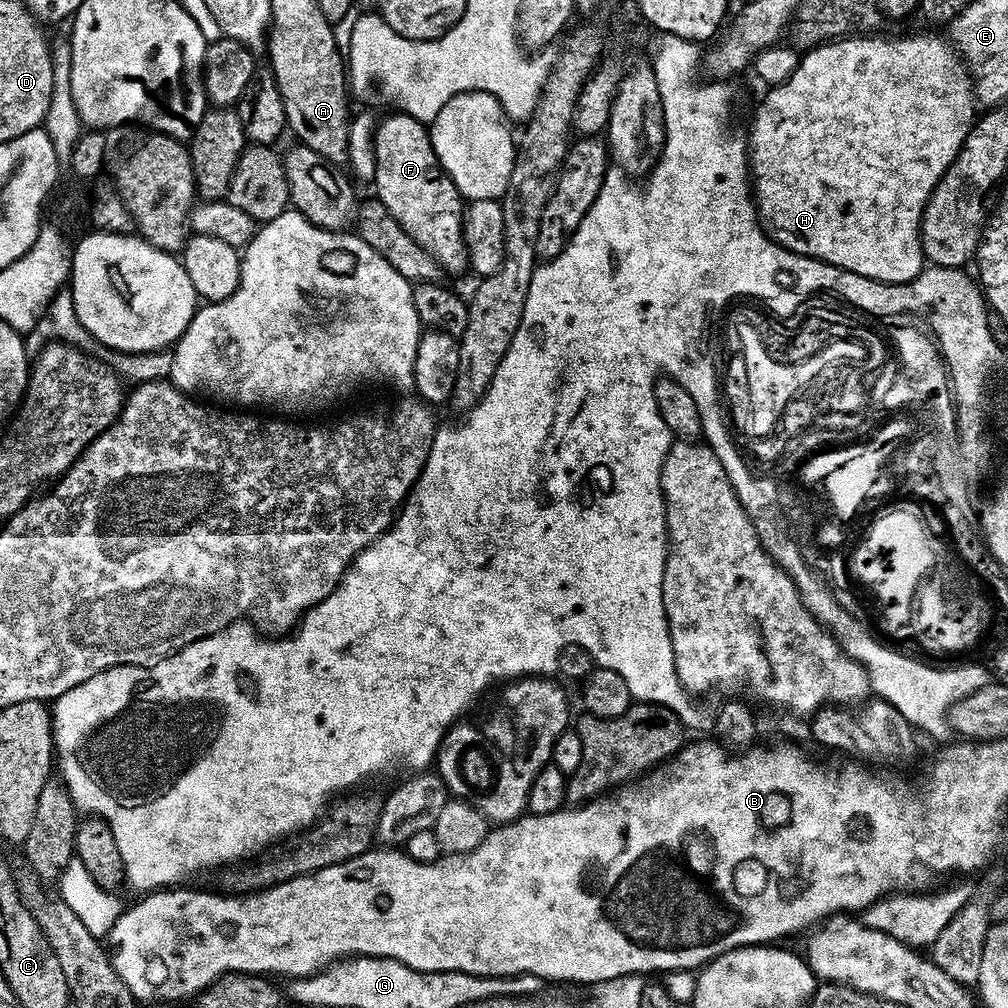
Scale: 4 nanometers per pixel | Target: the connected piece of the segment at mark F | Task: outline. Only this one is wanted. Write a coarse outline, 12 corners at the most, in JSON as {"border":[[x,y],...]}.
{"border":[[425,121],[376,125],[375,199],[439,262],[469,267],[466,201]]}

